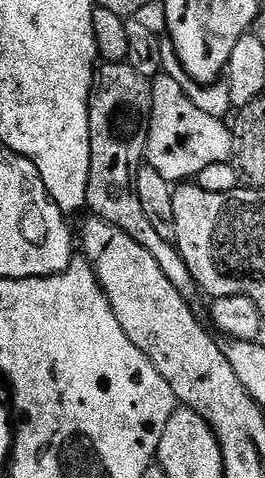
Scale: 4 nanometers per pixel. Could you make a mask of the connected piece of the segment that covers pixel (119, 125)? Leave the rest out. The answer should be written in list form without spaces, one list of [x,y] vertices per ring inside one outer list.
[[[128,61],[107,62],[96,67],[93,75],[93,90],[89,93],[89,139],[91,140],[91,172],[87,180],[87,200],[85,201],[90,215],[115,224],[123,232],[130,234],[155,260],[159,260],[159,268],[163,268],[163,276],[175,284],[175,288],[186,300],[193,300],[199,294],[199,287],[187,264],[181,258],[174,243],[163,240],[155,228],[151,228],[151,220],[147,220],[147,212],[143,212],[143,204],[139,204],[139,196],[135,192],[135,176],[141,171],[146,161],[145,140],[147,137],[147,82],[129,66]]]

